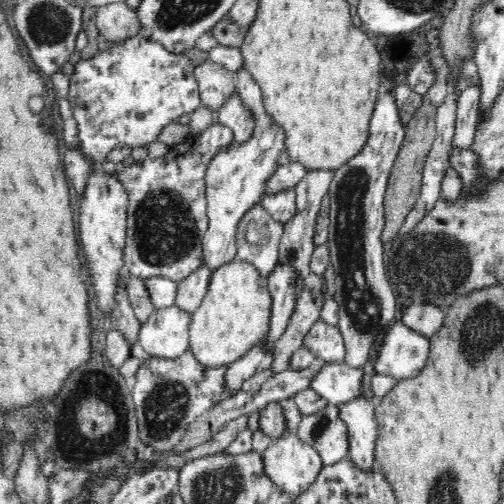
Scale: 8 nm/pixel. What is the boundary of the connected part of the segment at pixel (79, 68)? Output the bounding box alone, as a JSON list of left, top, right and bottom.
[67,32,202,165]

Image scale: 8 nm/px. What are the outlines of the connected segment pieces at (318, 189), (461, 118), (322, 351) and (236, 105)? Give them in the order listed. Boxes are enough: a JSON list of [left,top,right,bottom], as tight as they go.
[[278,169,335,278],[452,83,480,149],[303,319,345,363],[217,90,254,142]]

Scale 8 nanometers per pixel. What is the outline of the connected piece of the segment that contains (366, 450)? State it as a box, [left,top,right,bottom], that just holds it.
[337,394,378,471]

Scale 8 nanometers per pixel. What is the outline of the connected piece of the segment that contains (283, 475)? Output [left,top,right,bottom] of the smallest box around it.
[261,433,323,500]

